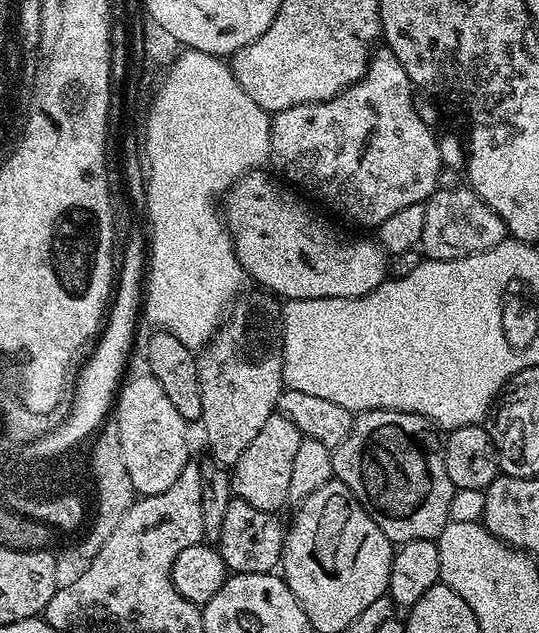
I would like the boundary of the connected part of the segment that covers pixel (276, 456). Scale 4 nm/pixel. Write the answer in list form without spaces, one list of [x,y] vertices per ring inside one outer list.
[[[274,413],[267,417],[263,429],[259,429],[251,445],[243,449],[243,457],[231,468],[232,494],[247,501],[247,505],[255,505],[255,509],[280,512],[280,507],[289,503],[291,469],[295,469],[295,453],[302,438],[299,428],[287,416]]]

